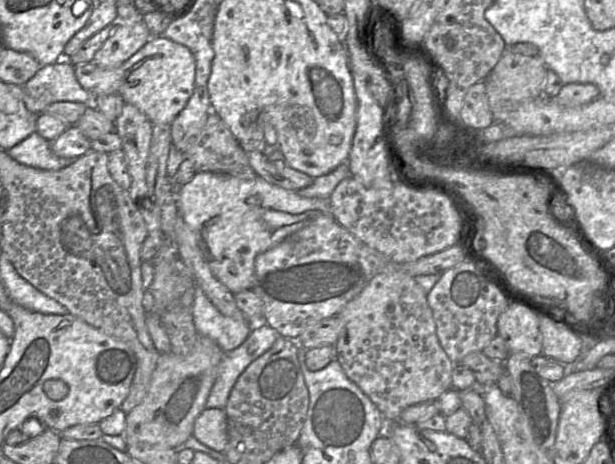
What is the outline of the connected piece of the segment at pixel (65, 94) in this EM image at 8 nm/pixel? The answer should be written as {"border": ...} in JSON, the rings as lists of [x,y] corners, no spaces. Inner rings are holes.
{"border":[[[67,58],[54,64],[41,66],[23,88],[36,89],[41,86],[50,91],[52,103],[70,101],[86,103],[89,107],[94,107],[94,97],[79,84],[74,65]]]}

